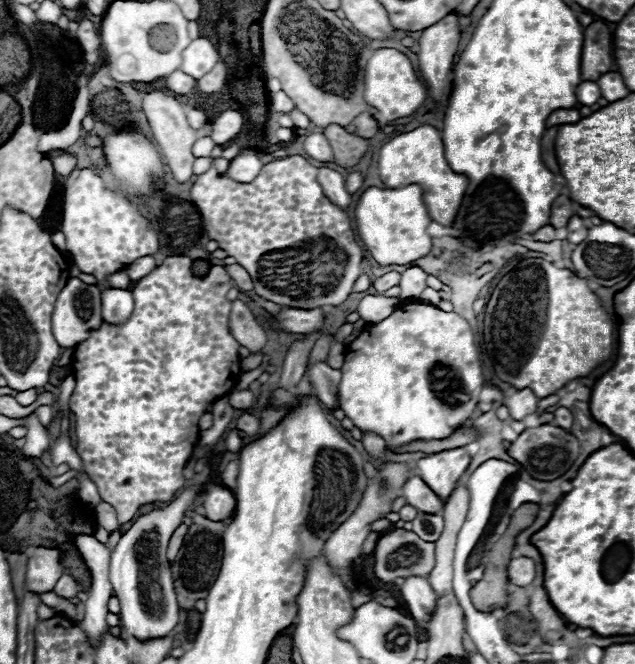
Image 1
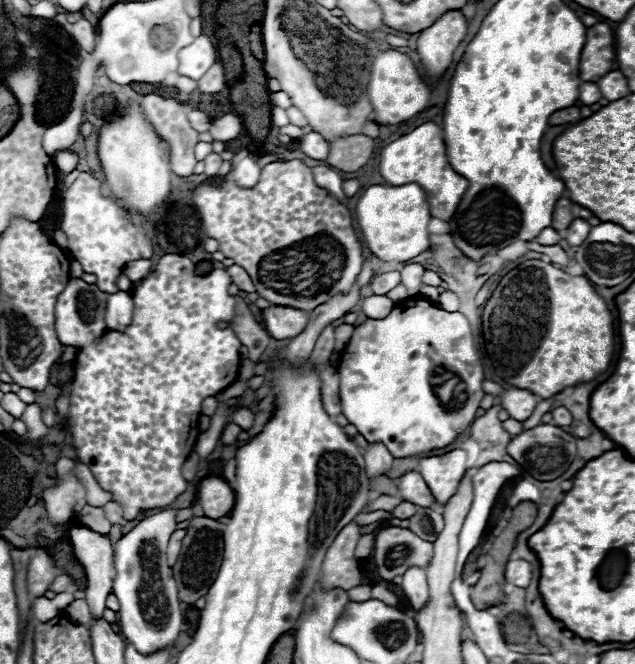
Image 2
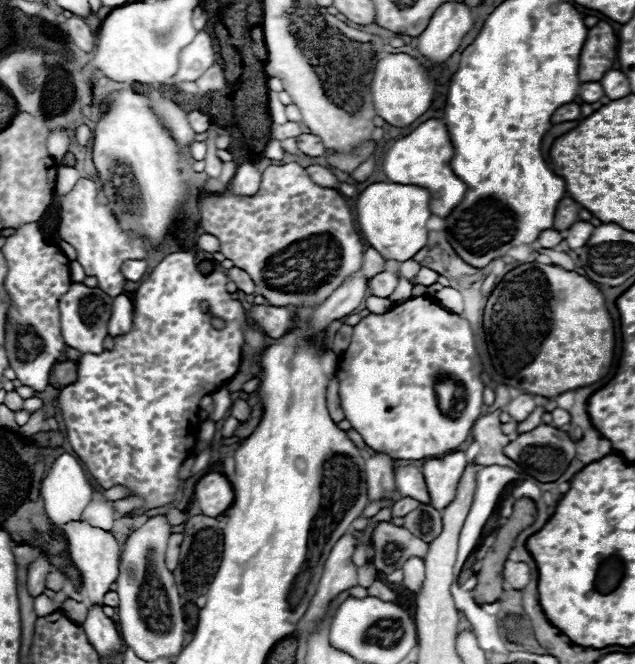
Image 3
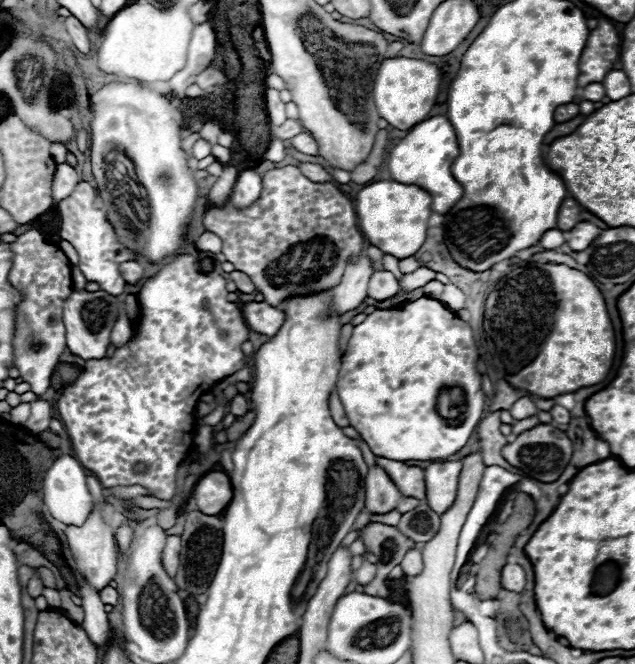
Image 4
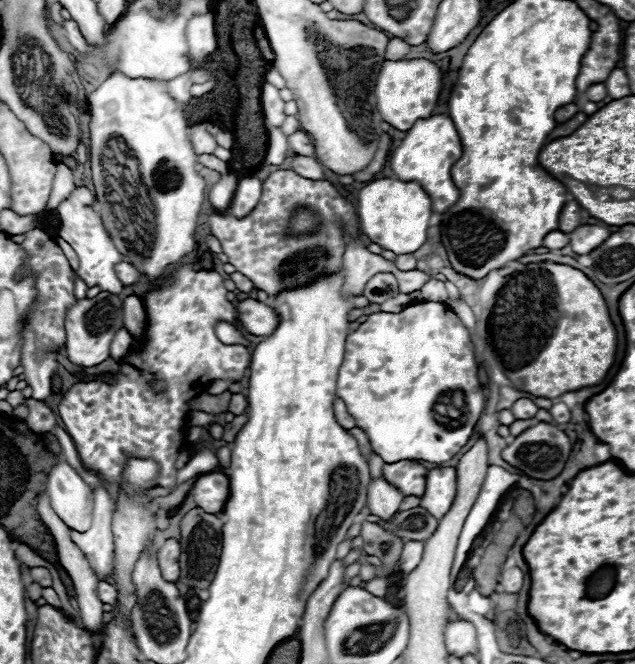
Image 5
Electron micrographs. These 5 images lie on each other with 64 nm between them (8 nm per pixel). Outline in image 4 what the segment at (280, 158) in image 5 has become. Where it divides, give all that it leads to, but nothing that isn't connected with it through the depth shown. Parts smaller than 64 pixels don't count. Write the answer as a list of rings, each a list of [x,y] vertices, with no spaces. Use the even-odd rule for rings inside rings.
[[[272,138],[268,144],[268,150],[264,152],[264,158],[270,162],[280,162],[280,160],[284,160],[284,156],[286,156],[286,142]]]

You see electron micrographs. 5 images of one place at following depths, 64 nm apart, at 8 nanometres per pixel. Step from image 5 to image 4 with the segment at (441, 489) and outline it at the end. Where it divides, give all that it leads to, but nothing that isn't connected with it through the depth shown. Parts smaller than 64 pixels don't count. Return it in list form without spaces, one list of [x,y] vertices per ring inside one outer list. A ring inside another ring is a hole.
[[[462,460],[430,462],[424,468],[426,504],[432,510],[436,510],[436,514],[444,514],[452,506],[456,498],[460,470],[462,470]]]

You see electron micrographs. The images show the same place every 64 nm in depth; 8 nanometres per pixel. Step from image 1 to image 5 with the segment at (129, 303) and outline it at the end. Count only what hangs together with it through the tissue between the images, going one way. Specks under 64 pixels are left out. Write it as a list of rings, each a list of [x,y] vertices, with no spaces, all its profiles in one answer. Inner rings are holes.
[[[122,326],[122,328],[114,334],[114,340],[112,340],[112,346],[110,346],[110,356],[112,356],[114,360],[120,360],[120,358],[128,352],[130,346],[132,346],[132,336],[130,336],[128,330]]]

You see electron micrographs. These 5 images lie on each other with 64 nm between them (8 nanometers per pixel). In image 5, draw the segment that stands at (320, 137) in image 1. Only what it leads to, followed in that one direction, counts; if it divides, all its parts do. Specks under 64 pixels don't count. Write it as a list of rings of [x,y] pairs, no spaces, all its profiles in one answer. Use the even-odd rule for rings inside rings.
[[[304,130],[292,134],[288,138],[288,144],[290,144],[290,150],[300,154],[300,156],[314,156],[316,154],[316,148],[314,148],[314,142],[312,142],[310,134],[304,132]]]

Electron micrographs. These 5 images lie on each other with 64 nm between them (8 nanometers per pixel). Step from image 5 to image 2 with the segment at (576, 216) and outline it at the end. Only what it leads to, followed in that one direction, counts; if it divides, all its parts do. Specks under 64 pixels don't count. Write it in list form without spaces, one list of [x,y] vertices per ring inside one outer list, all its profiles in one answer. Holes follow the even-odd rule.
[[[560,198],[560,202],[556,202],[556,210],[552,214],[552,228],[554,230],[564,230],[570,226],[570,222],[574,220],[574,214],[572,214],[572,200],[568,198]]]

